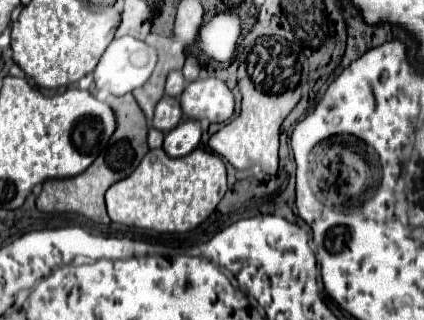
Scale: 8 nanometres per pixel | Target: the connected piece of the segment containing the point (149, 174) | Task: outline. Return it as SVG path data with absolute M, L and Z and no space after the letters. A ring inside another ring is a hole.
M196 148L188 156L168 158L164 150L150 150L128 178L108 188L106 206L110 220L118 224L156 232L188 232L214 212L224 190L226 168L216 154Z

